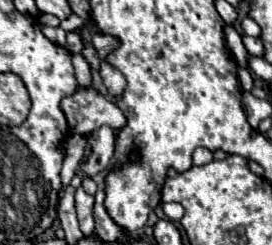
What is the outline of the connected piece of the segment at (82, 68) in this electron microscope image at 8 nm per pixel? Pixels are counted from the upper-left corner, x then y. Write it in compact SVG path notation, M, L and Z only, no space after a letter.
M73 55L73 67L75 67L75 75L81 81L81 85L87 85L91 81L91 71L87 61L81 55Z

